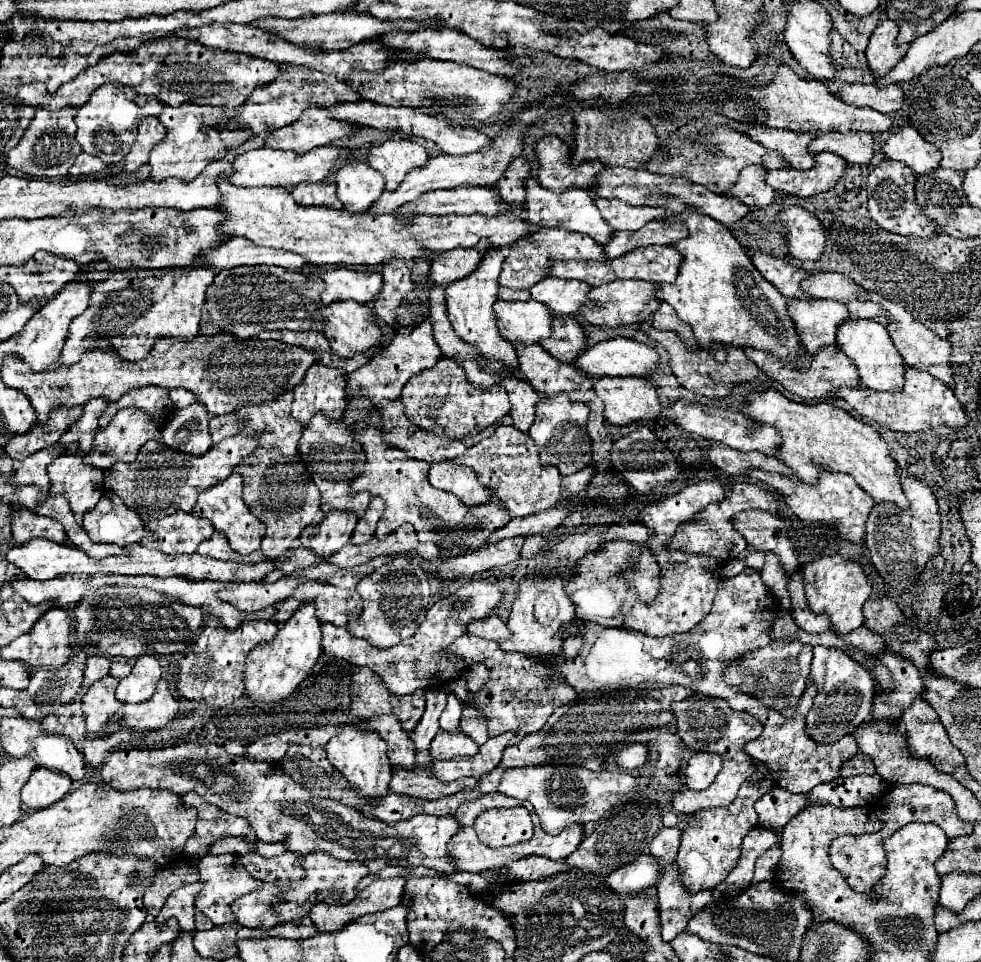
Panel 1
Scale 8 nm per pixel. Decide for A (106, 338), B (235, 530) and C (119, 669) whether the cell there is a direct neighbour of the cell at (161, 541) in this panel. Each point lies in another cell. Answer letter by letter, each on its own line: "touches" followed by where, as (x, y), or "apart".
A: apart
B: touches (207, 521)
C: apart

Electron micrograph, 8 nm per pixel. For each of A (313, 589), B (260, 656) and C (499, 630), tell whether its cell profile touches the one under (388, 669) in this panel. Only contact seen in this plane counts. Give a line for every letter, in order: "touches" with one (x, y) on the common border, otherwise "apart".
A: touches (335, 625)
B: touches (321, 640)
C: touches (475, 620)

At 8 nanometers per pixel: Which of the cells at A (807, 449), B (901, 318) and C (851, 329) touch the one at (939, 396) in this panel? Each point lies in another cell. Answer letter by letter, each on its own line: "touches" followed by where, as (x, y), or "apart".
A: touches (864, 421)
B: touches (931, 374)
C: touches (888, 391)

